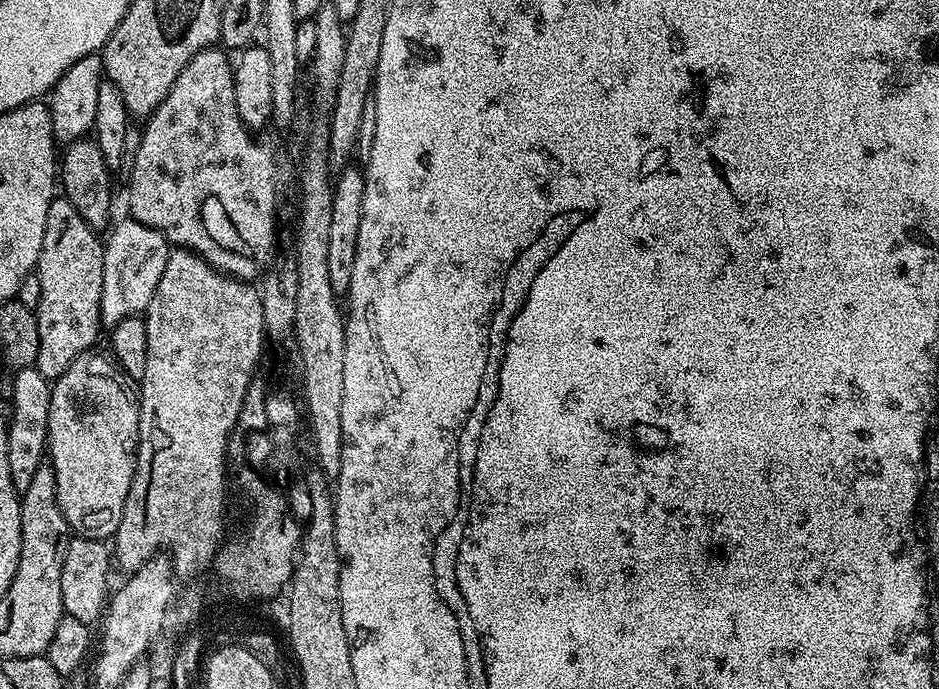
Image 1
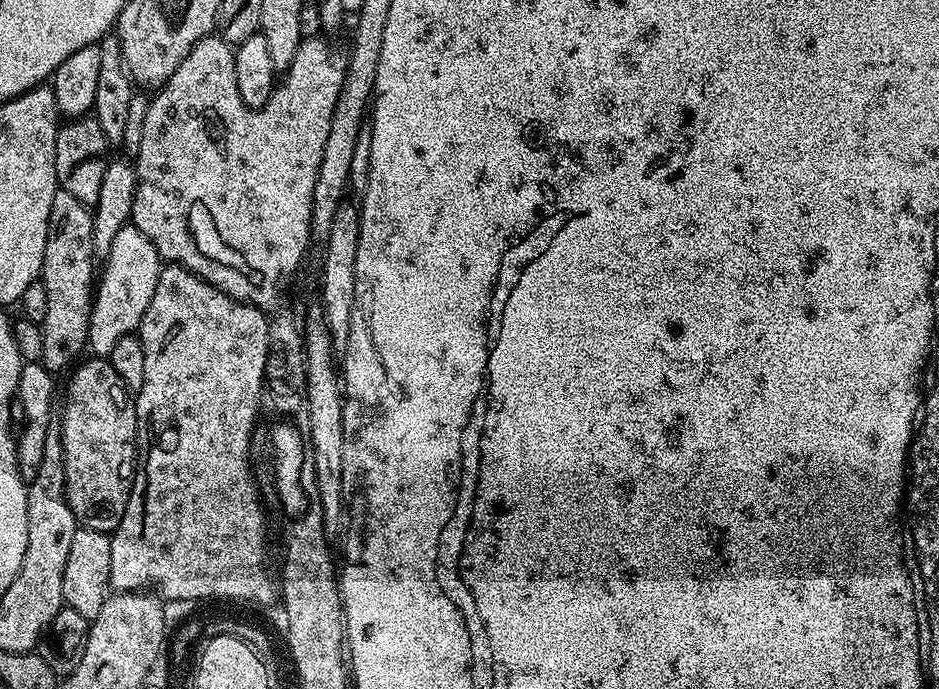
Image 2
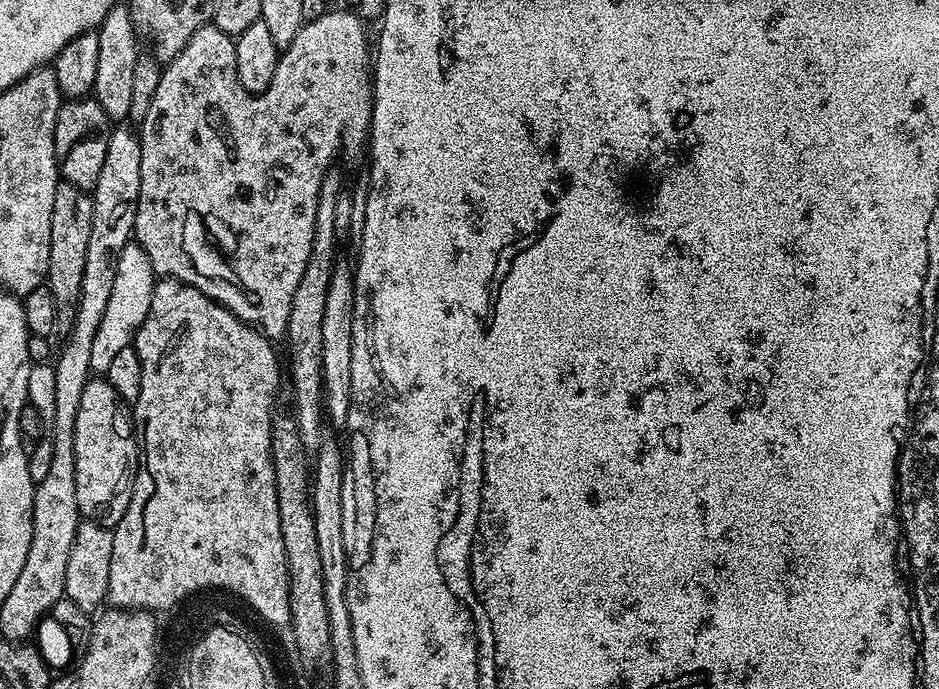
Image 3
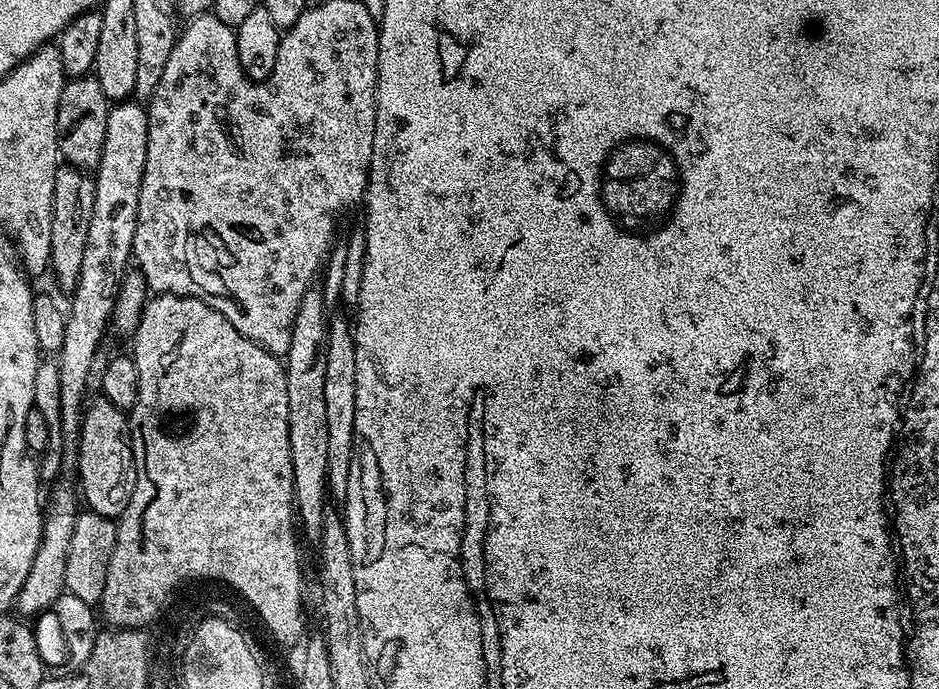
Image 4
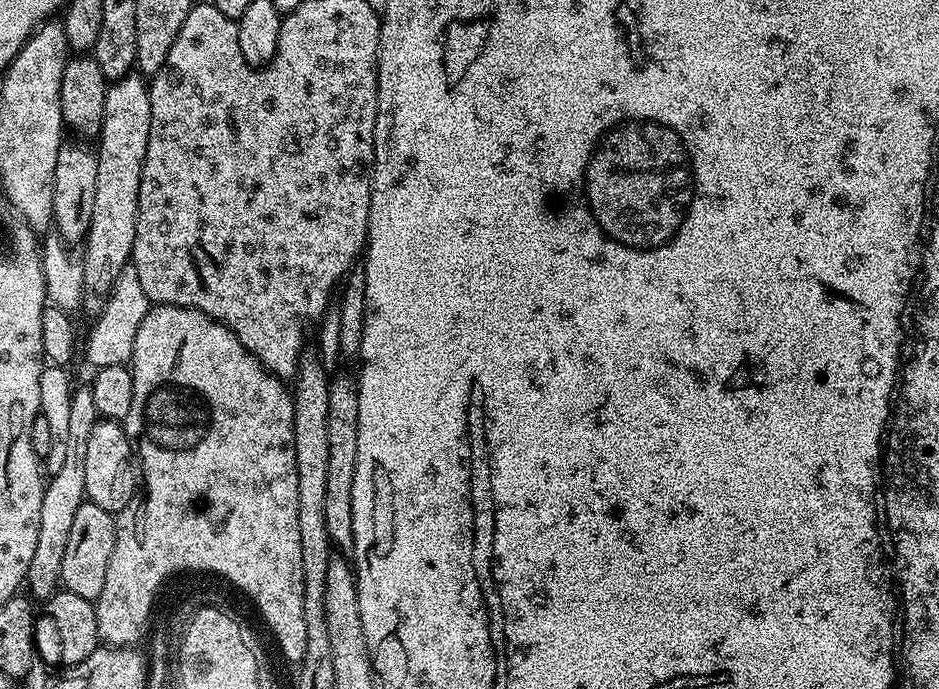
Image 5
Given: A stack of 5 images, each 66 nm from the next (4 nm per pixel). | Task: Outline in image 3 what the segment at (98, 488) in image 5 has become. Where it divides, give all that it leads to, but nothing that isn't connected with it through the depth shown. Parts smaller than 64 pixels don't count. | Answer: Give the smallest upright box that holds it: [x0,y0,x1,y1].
[74,378,138,529]

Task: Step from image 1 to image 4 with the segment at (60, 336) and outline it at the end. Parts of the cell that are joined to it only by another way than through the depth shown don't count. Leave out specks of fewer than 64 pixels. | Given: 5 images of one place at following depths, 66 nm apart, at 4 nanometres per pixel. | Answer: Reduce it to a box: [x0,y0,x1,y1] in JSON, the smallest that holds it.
[50,166,96,290]

